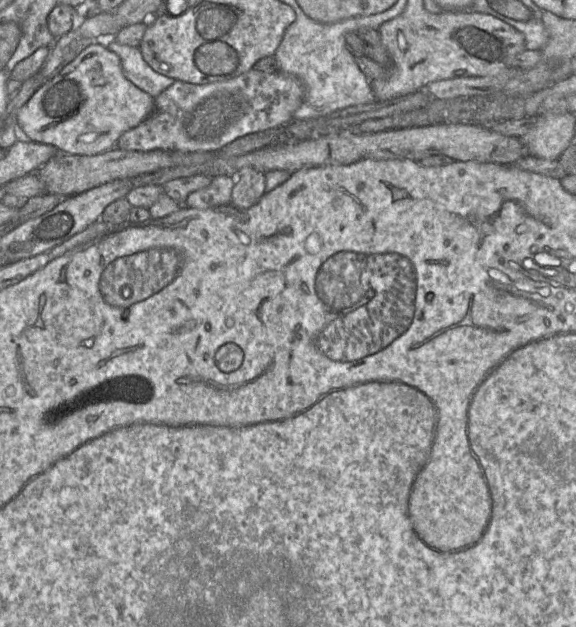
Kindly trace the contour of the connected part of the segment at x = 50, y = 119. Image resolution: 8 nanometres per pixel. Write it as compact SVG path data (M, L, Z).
M104 40L96 41L53 78L46 80L17 112L16 124L32 142L52 145L63 153L95 155L114 148L122 134L152 113L155 98L125 77L119 56L106 47Z

